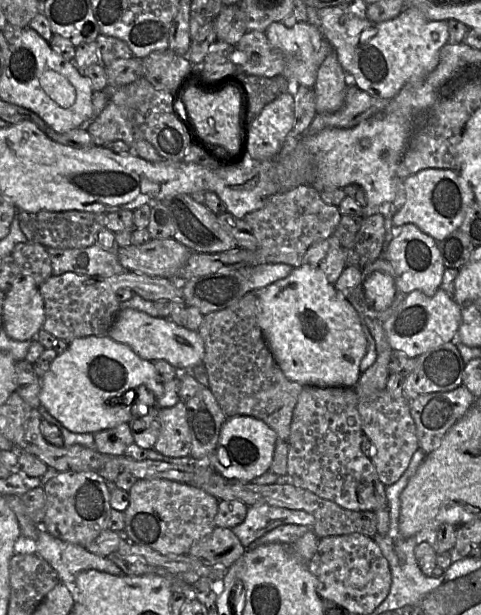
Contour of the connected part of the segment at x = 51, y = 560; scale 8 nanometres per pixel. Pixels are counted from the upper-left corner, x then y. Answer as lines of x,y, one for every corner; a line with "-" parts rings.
40,527
35,541
35,554
46,560
57,572
61,583
73,587
78,573
98,570
115,576
123,572
108,557
98,556
85,547
63,541

